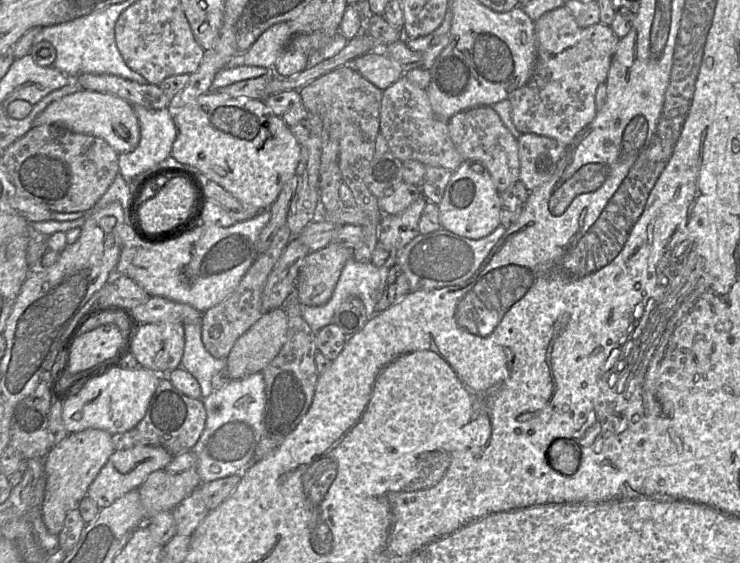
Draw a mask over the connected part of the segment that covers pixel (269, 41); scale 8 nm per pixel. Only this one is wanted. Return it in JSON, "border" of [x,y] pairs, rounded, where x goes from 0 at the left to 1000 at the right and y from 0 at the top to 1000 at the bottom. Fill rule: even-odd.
{"border":[[[388,39],[374,41],[357,55],[335,91],[315,99],[304,121],[347,117],[369,123],[397,64]]]}

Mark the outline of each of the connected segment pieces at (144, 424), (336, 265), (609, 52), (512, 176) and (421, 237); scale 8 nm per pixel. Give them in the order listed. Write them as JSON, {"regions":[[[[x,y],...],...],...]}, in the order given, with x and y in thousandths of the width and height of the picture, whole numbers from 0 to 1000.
{"regions":[[[[219,666],[193,744],[180,762],[151,773],[151,785],[155,799],[184,792],[215,792],[236,810],[258,801],[268,785],[277,753],[278,726],[274,709],[254,705],[236,689],[227,666]]],[[[447,430],[419,448],[400,501],[399,522],[407,540],[439,542],[449,528],[462,478],[477,458],[477,442]]],[[[764,12],[734,25],[723,37],[724,112],[714,144],[692,162],[686,178],[692,187],[692,213],[705,236],[720,236],[750,247],[759,258],[770,258],[777,242],[797,220],[807,201],[804,169],[808,151],[819,146],[828,99],[838,67],[824,44],[808,39],[785,48]]],[[[645,188],[614,202],[605,215],[605,229],[626,284],[649,288],[653,295],[641,295],[641,304],[650,306],[657,298],[676,345],[703,320],[700,250],[665,188]]],[[[676,398],[664,416],[647,426],[624,421],[599,405],[566,416],[538,446],[536,469],[551,494],[554,519],[618,506],[639,490],[682,410],[684,405]]]]}

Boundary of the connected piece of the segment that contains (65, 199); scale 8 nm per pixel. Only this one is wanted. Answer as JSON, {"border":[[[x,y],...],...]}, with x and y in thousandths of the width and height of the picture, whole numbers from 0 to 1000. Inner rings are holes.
{"border":[[[78,220],[45,224],[7,266],[1,279],[24,343],[81,378],[119,377],[143,343],[161,307],[161,272],[135,243],[101,236]]]}

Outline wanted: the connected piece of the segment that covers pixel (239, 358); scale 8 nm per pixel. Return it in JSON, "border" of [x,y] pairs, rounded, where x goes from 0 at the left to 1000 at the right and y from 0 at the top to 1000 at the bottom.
{"border":[[[373,547],[358,556],[316,611],[305,636],[305,654],[312,675],[324,675],[339,664],[354,661],[376,631],[386,607],[389,565],[384,547]]]}

